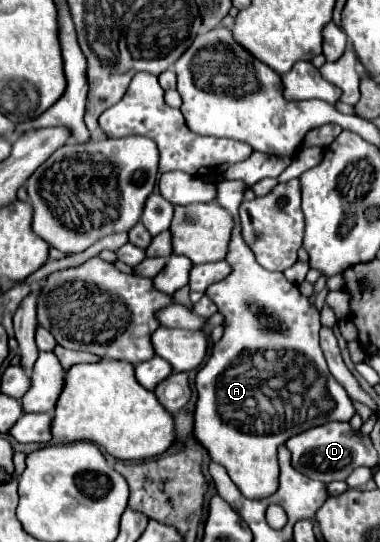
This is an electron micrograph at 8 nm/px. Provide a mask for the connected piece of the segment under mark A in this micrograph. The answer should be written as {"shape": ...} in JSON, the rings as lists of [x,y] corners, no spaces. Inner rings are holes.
{"shape":[[[242,181],[216,183],[214,203],[226,209],[234,219],[232,239],[228,243],[226,255],[226,263],[232,267],[232,271],[228,277],[218,283],[212,283],[206,289],[206,295],[216,303],[218,311],[224,315],[224,335],[216,343],[216,347],[212,347],[208,361],[196,373],[194,379],[198,399],[194,405],[192,435],[208,451],[214,463],[226,467],[230,479],[244,497],[262,499],[272,495],[278,487],[278,467],[274,467],[274,457],[278,447],[286,443],[286,439],[330,421],[350,421],[356,409],[352,405],[352,399],[346,395],[344,387],[330,375],[324,355],[320,351],[320,311],[282,273],[272,273],[260,267],[250,247],[246,247],[238,219],[242,189]]]}

